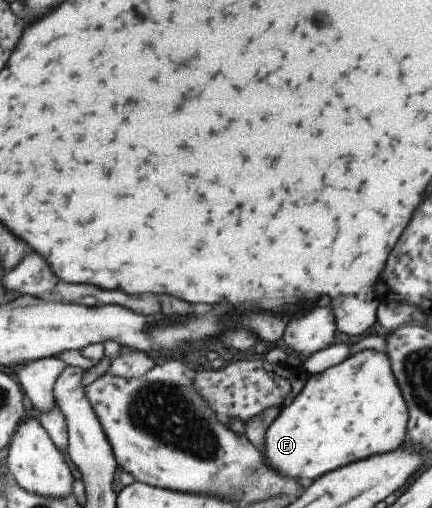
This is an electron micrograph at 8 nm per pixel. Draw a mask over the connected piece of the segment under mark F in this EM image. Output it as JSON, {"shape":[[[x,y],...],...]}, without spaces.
{"shape":[[[372,350],[358,351],[320,373],[307,375],[292,401],[282,407],[265,428],[261,451],[263,463],[280,475],[313,480],[324,472],[404,445],[406,422],[407,409],[391,374],[386,354]]]}

